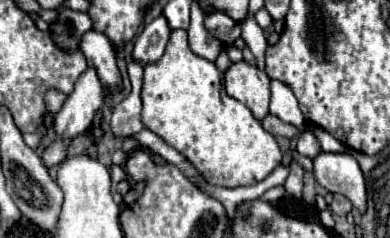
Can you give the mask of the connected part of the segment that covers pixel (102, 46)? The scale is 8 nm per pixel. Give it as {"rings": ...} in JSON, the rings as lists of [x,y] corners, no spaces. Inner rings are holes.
{"rings":[[[89,30],[81,36],[81,44],[79,44],[81,52],[87,58],[87,64],[93,66],[101,78],[103,84],[107,84],[111,90],[119,88],[121,76],[115,64],[115,50],[109,42],[109,38],[103,32],[97,30]]]}

